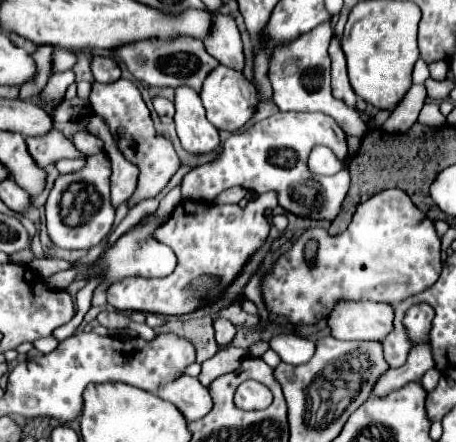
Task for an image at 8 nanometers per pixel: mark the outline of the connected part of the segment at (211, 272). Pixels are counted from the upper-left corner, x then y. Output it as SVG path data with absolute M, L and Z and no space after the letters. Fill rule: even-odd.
M275 193L259 195L257 199L249 201L245 209L241 209L239 205L211 205L211 203L205 203L205 201L181 201L173 209L171 217L153 235L153 237L157 237L157 241L169 245L175 251L175 255L177 255L177 267L175 267L175 271L171 275L163 277L163 279L125 277L125 279L121 279L117 283L111 283L107 287L107 303L113 305L115 309L151 311L151 313L159 313L159 315L187 315L187 313L193 313L195 309L199 309L199 307L215 301L227 289L227 285L231 285L235 281L235 277L243 271L243 267L253 257L253 253L257 249L261 249L263 243L267 241L269 229L271 229L267 213L273 211L275 207L277 207L277 195ZM193 283L195 283L193 289L199 291L201 297L197 297L197 295L191 293L191 285Z

